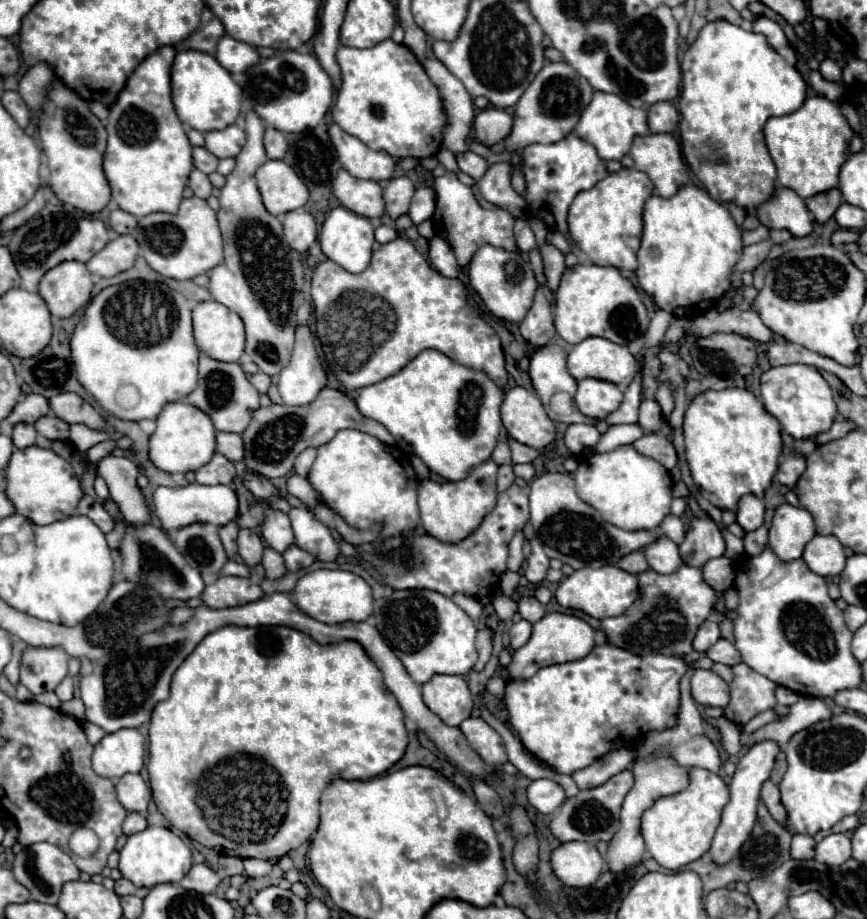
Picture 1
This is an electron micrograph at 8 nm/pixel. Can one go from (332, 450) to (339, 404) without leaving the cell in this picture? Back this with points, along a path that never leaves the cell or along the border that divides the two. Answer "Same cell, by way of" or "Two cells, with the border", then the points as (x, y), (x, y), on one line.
Two cells, with the border (316, 448), (324, 445), (327, 441), (331, 441), (339, 431), (350, 428), (368, 433), (379, 439), (381, 443), (385, 443), (385, 445), (397, 444)

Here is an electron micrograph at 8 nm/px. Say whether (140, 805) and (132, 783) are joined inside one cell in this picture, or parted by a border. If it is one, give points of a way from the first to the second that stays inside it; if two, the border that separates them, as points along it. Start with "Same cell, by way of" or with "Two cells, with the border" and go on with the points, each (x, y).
Same cell, by way of (137, 794)

